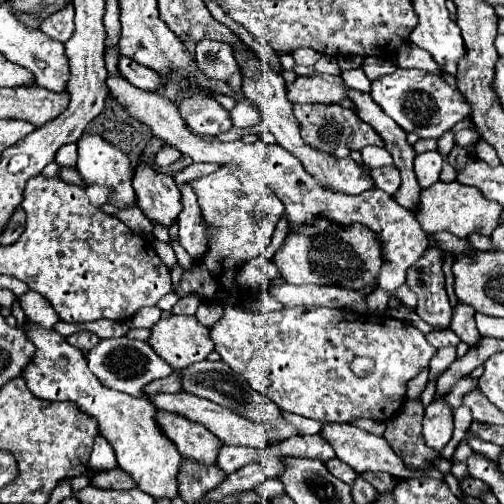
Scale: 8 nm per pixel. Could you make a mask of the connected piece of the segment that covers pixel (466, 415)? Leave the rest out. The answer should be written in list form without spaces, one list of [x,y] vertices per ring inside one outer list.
[[[457,407],[455,411],[453,411],[453,417],[455,417],[455,431],[453,431],[453,441],[459,445],[459,441],[465,437],[465,433],[467,433],[467,429],[469,429],[469,425],[471,425],[471,421],[473,421],[473,417],[471,417],[471,411],[469,411],[469,407]]]

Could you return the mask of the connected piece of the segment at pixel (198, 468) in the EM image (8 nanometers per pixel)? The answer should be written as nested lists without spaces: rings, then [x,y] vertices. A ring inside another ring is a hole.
[[[183,459],[179,469],[179,495],[185,503],[197,503],[205,497],[207,491],[215,489],[227,473],[215,465],[215,467],[203,467],[203,463],[191,463],[191,459]]]

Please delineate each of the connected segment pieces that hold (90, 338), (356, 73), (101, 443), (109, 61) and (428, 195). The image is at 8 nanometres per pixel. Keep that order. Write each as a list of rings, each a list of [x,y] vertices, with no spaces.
[[[77,331],[77,333],[69,335],[67,341],[69,341],[69,345],[73,345],[73,347],[77,347],[77,349],[81,349],[81,351],[87,353],[87,351],[93,349],[101,339],[99,339],[95,333],[91,333],[91,331]]]
[[[353,69],[353,71],[343,71],[341,73],[341,77],[343,77],[343,81],[345,81],[345,85],[347,87],[353,87],[353,89],[361,89],[361,91],[365,91],[365,93],[369,93],[369,79],[367,79],[367,75],[361,71],[361,69]]]
[[[95,437],[95,445],[93,445],[93,453],[91,453],[91,459],[87,461],[87,467],[91,471],[111,471],[117,467],[117,459],[115,459],[115,453],[111,449],[111,445],[103,439],[103,437]]]
[[[107,47],[105,49],[105,65],[108,75],[118,75],[117,63],[119,61],[119,49],[117,47]]]
[[[437,181],[429,189],[421,191],[421,209],[415,211],[415,219],[421,223],[425,233],[439,233],[447,231],[455,237],[469,237],[473,233],[479,235],[491,235],[495,227],[503,223],[503,207],[499,203],[489,201],[483,197],[483,193],[475,187],[461,185],[457,181],[453,183],[441,183]]]

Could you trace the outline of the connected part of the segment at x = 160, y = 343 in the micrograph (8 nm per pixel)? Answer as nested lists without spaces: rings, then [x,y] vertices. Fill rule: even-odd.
[[[171,315],[169,319],[161,319],[151,329],[149,345],[173,369],[185,369],[191,363],[203,361],[213,351],[209,329],[195,317],[187,315]]]

